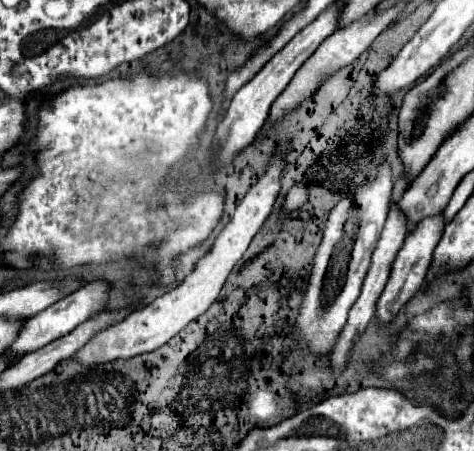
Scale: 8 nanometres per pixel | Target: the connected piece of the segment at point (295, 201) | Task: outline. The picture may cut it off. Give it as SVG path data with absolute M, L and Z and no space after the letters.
M295 185L295 187L289 191L289 195L287 195L287 199L285 199L283 209L285 209L285 211L297 209L299 205L303 205L303 201L307 201L307 189L305 189L305 187Z

